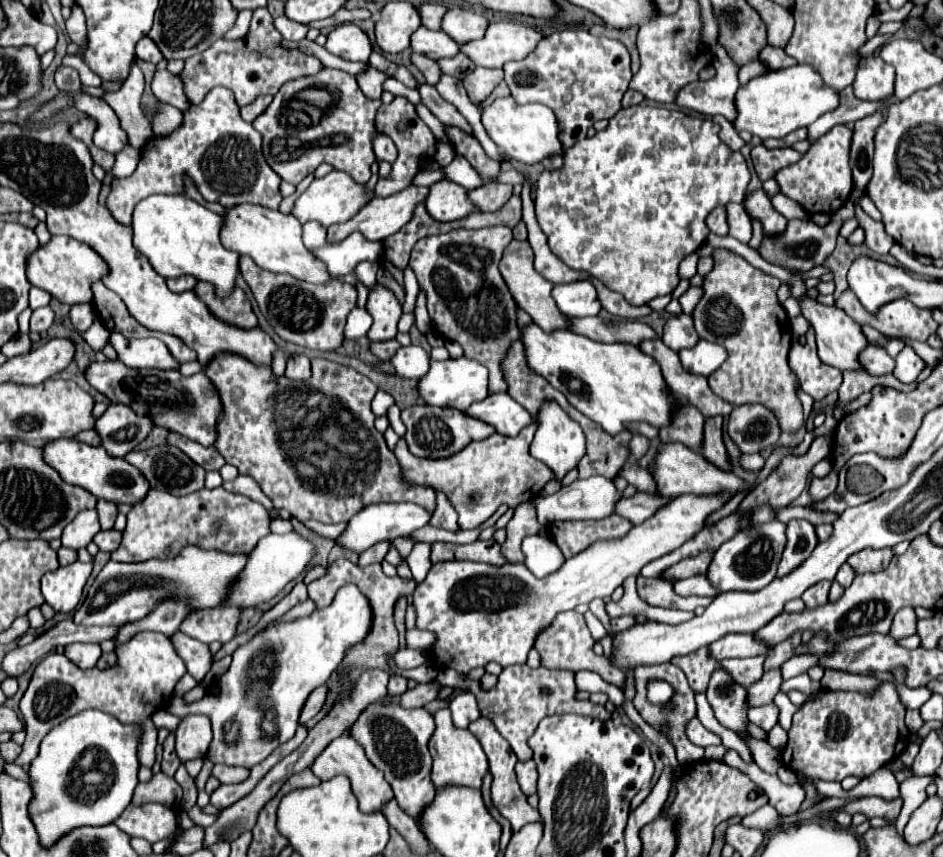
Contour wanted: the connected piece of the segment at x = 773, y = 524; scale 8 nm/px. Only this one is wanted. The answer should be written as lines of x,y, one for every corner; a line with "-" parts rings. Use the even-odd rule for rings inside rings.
773,519
769,523
739,531
733,539
723,543
715,551
715,557
707,573
709,581
715,587
727,591
759,591
765,585
769,585
775,579
777,563
781,561
781,551
785,549
785,527
787,523

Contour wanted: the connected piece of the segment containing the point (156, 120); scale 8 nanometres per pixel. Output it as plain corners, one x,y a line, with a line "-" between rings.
159,101
157,111
155,111
155,115
151,117
153,133
155,133
157,137
169,135
169,133
173,131
173,127
179,127
179,125
181,125
181,119
183,119
183,113
181,113
177,107

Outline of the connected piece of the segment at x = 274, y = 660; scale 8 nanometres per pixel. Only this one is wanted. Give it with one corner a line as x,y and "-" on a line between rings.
345,585
337,591
329,607
315,609
311,615
295,621
271,623
247,643
239,645
227,673
221,675
217,685
201,701
188,704
182,697
173,697
166,709
180,718
192,709
195,714
211,717
211,759
215,763
243,765
249,769
295,735
299,713
309,693
327,683
349,647
365,641
371,625
373,609
367,597
355,585

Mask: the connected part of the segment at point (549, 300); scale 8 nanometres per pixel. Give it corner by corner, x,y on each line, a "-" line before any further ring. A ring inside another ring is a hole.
513,239
503,251
503,257
499,261
499,271
501,271
509,291
513,295
515,303
531,315
535,325
539,325
543,331
565,329
567,319
563,319
563,313
557,309
557,305
555,305
555,301
551,296
551,289
553,289
554,285
535,271
535,267
533,267
533,249
531,249
529,241

